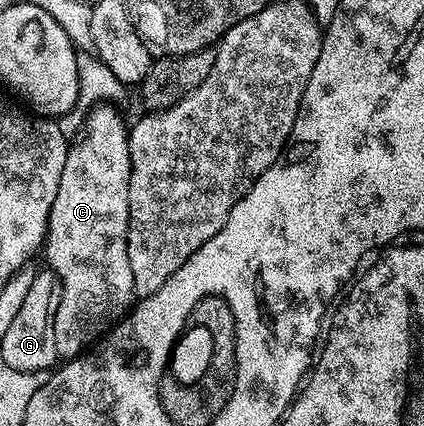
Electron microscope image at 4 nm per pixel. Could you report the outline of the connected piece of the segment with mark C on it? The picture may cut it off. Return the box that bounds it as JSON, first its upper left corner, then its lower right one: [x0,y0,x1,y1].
[45,104,135,359]

